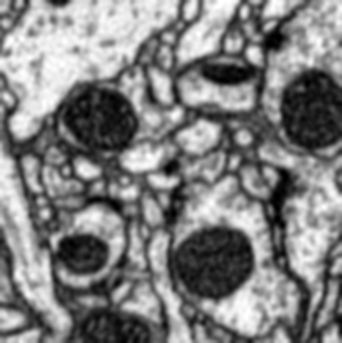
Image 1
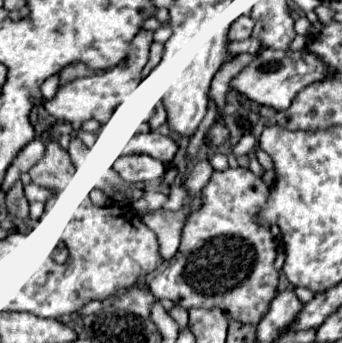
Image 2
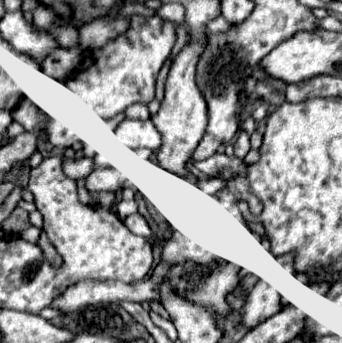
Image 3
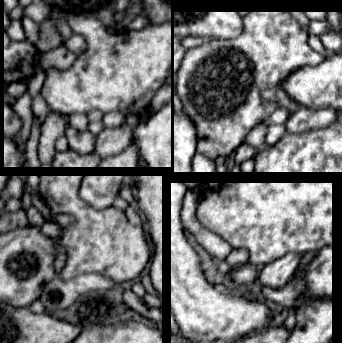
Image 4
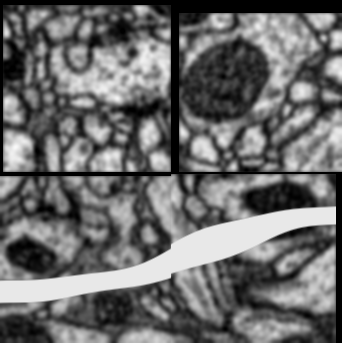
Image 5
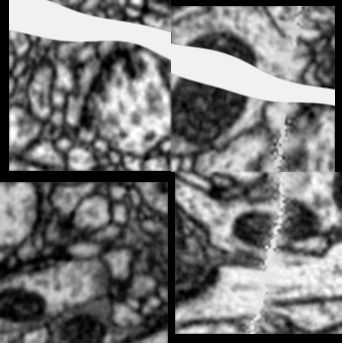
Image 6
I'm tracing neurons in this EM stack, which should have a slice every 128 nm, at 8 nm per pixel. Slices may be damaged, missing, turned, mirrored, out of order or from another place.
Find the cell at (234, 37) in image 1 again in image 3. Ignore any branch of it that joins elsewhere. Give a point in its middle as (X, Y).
(234, 8)

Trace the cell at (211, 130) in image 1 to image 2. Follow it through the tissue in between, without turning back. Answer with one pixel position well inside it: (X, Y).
(160, 147)

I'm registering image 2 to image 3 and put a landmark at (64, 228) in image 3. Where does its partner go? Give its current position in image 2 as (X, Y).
(77, 229)

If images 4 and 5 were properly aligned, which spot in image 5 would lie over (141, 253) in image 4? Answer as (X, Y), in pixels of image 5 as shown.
(148, 243)

